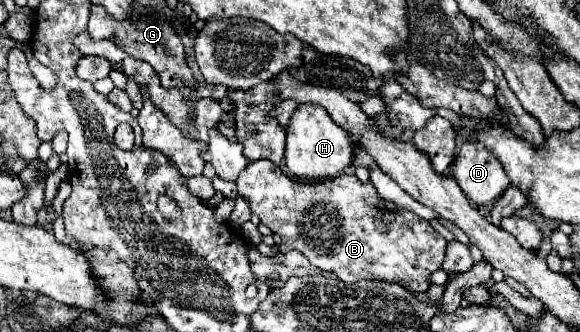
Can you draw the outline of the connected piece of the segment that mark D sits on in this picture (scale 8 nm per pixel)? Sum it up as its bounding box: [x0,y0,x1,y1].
[449,142,509,204]

